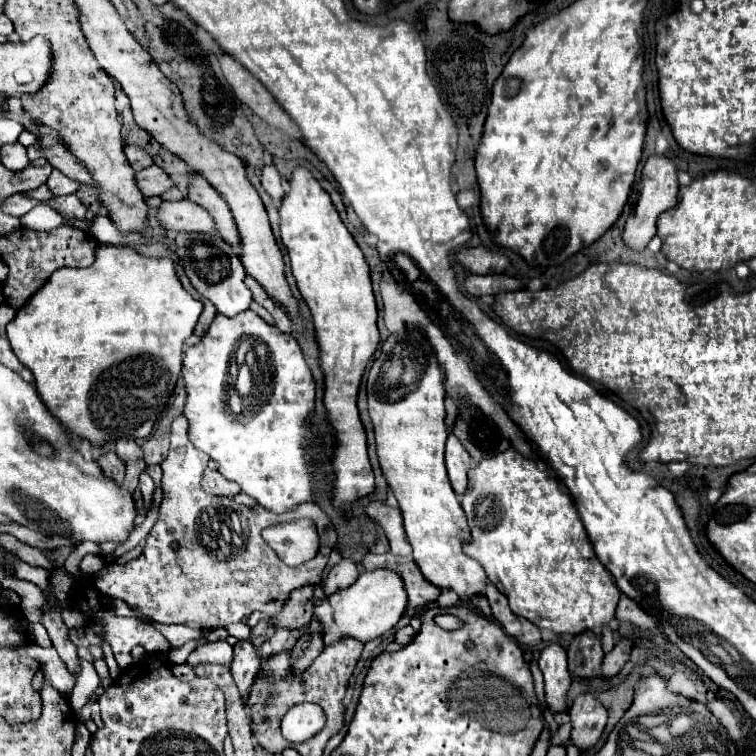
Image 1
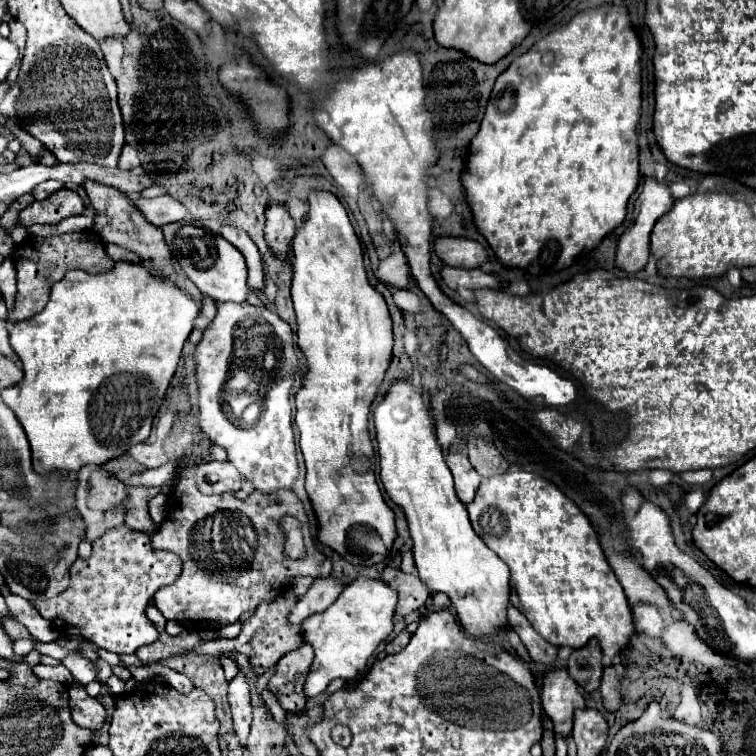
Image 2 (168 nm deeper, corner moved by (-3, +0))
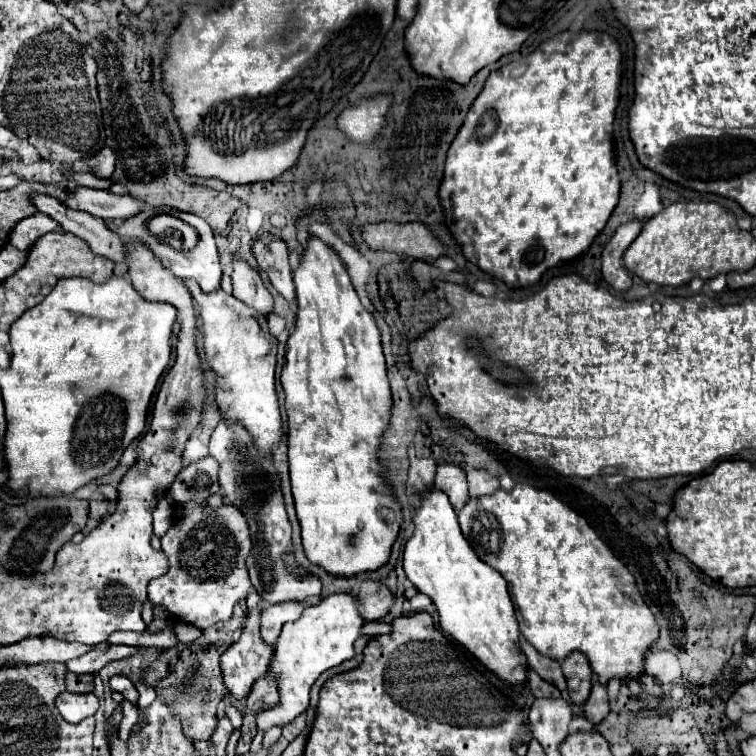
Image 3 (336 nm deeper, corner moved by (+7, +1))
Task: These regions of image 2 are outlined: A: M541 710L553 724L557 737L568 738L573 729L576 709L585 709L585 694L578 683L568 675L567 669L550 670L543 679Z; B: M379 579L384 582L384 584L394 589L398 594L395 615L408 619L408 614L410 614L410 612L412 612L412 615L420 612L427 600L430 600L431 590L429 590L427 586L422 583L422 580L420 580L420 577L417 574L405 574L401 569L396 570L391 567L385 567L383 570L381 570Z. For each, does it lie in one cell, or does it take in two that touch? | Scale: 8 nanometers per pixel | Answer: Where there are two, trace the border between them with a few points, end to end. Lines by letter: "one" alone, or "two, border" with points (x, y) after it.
A: one
B: one

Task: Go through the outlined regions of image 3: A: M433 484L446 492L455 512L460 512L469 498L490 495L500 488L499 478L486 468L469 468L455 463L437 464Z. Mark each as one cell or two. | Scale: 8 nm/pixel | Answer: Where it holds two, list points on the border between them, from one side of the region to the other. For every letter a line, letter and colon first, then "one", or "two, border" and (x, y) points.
A: two, border (467, 469), (466, 482), (470, 497)

